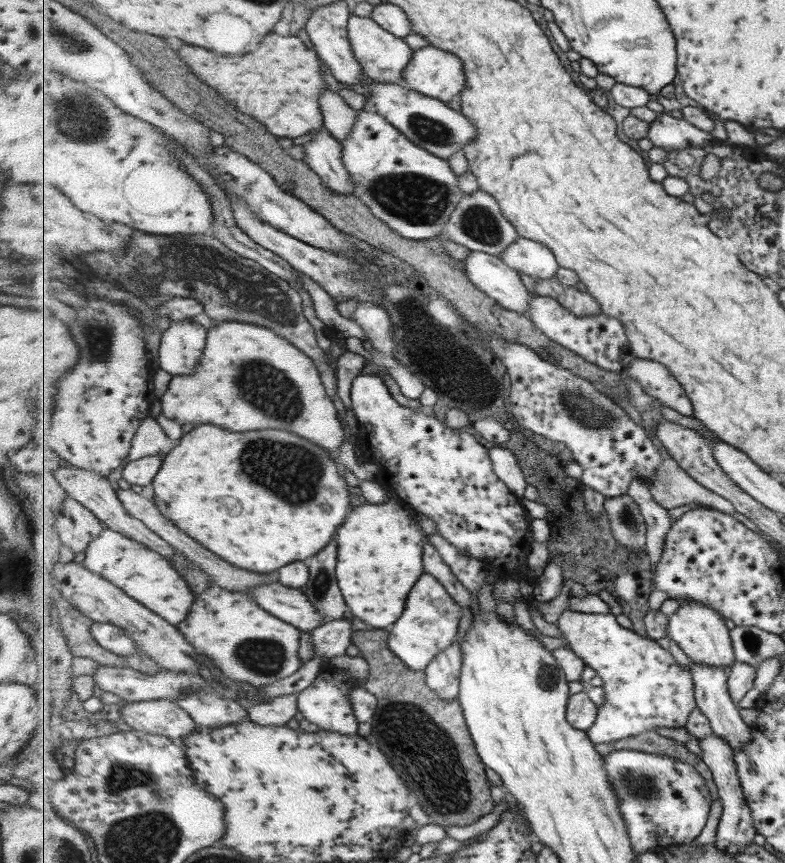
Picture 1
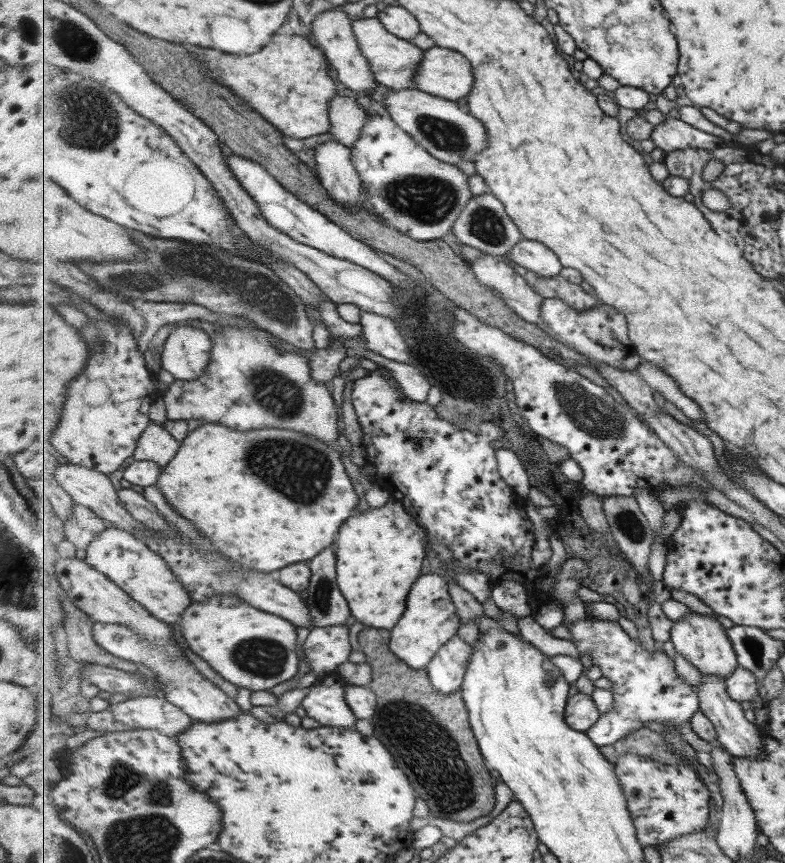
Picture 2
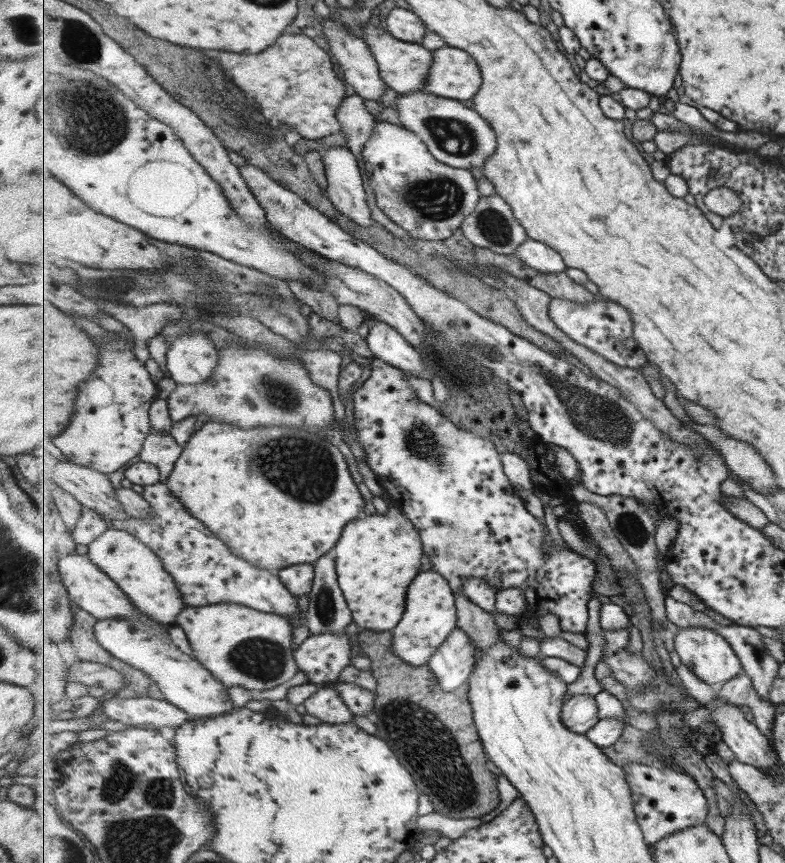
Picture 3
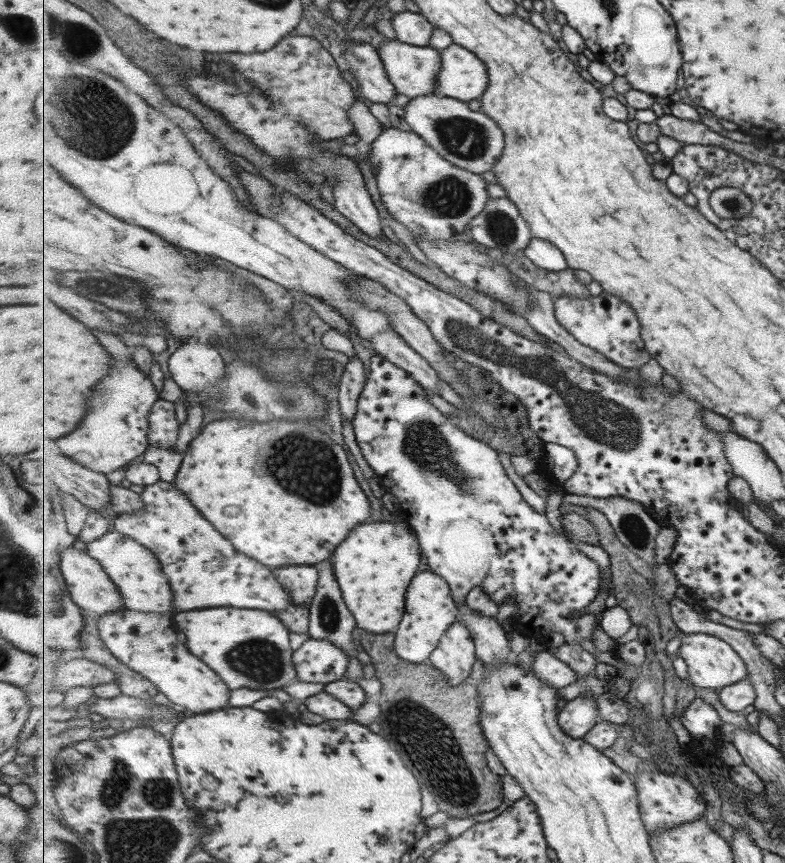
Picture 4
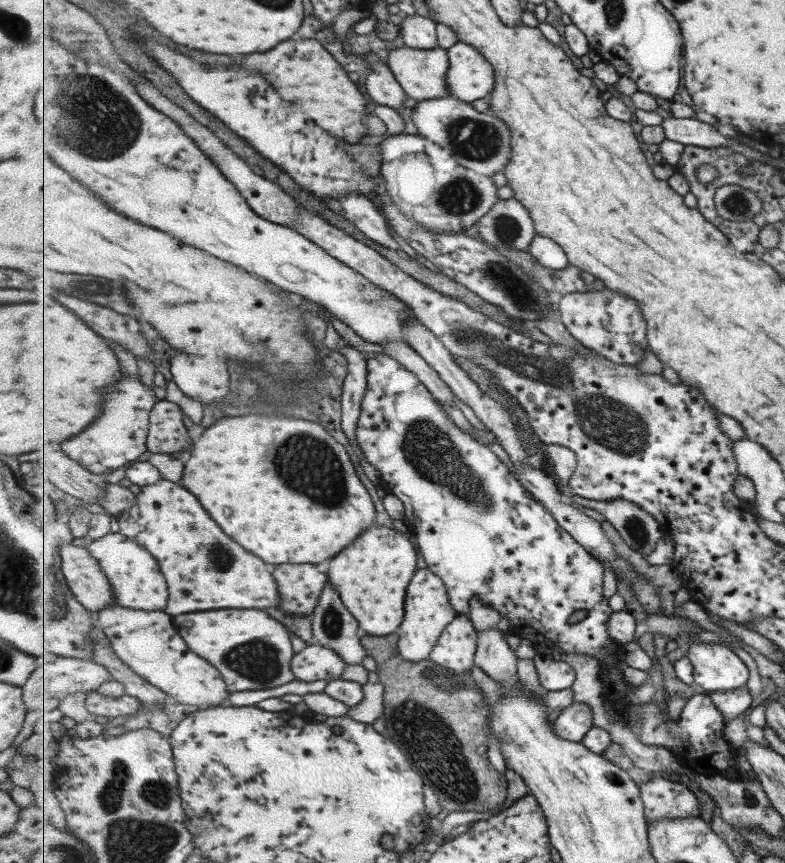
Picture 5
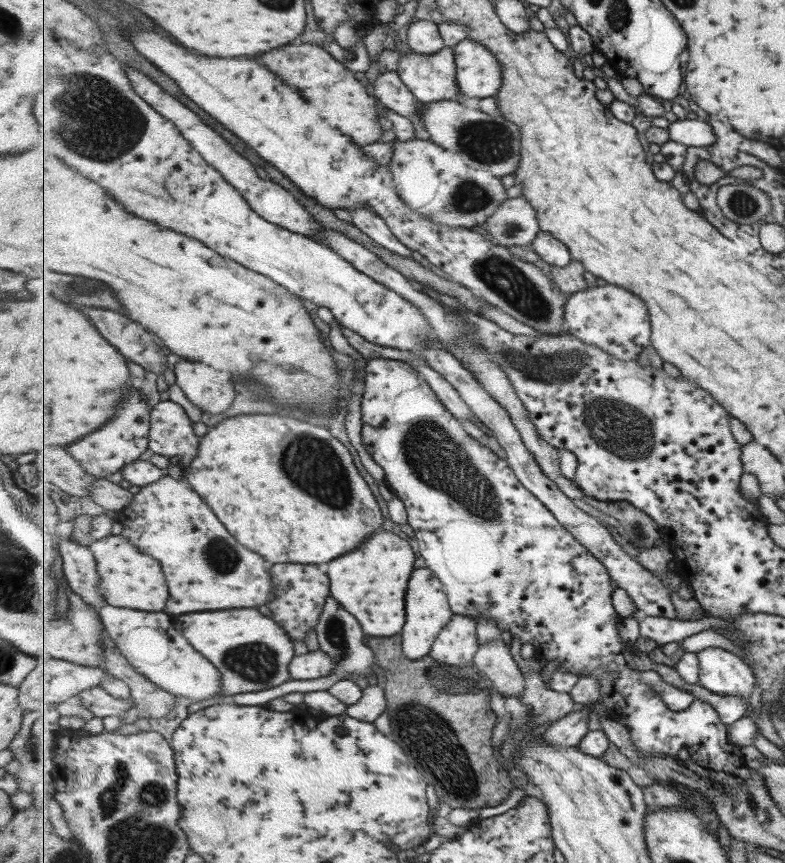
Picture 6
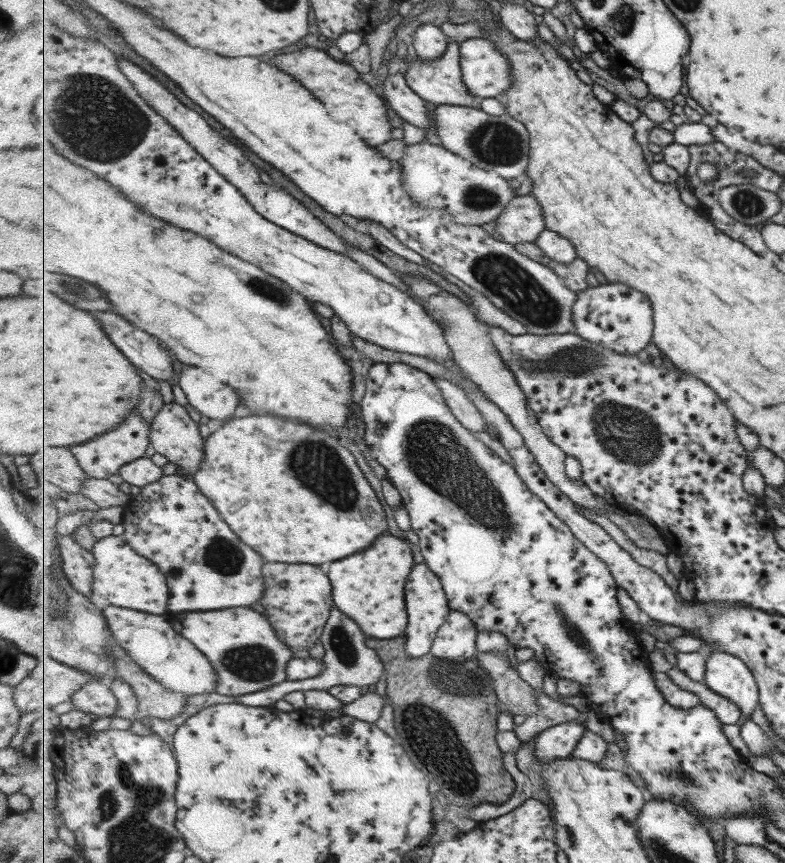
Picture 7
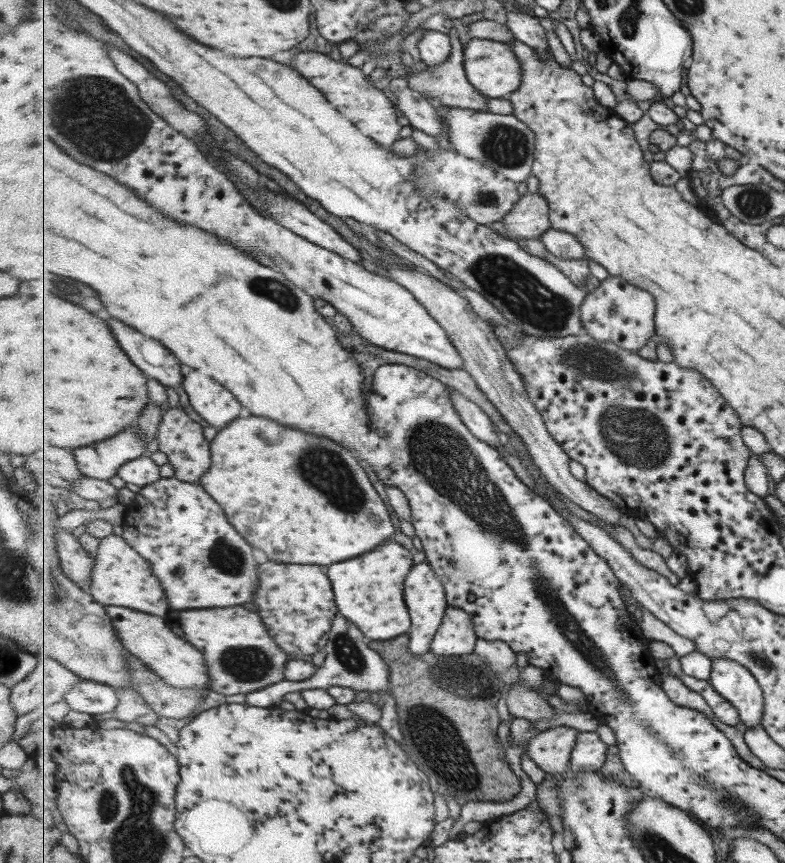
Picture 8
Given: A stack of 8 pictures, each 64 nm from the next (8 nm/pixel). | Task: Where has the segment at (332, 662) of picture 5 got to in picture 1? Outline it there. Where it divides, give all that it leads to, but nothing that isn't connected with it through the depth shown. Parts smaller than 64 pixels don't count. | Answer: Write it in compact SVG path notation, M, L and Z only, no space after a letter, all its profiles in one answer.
M336 620L324 623L310 632L314 644L314 656L321 656L322 666L329 665L329 662L337 656L347 654L347 648L353 643L354 631L351 626L353 626L352 620Z

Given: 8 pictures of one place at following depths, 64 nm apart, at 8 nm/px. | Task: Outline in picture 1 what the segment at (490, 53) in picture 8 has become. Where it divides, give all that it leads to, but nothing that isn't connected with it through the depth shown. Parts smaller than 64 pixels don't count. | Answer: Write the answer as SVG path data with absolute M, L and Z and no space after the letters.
M433 45L415 50L403 77L409 89L445 102L461 96L468 81L459 55Z

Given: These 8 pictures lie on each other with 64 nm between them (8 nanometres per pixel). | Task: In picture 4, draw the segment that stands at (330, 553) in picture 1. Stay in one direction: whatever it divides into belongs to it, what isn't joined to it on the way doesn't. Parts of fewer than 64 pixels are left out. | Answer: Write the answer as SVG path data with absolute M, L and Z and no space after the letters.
M327 560L327 562L319 564L319 568L323 568L323 570L320 571L320 586L310 606L309 636L317 638L317 640L325 639L329 642L335 642L341 647L341 650L345 650L346 654L349 654L351 658L355 658L359 654L359 650L357 650L357 644L353 640L353 630L358 627L358 624L355 622L353 614L345 606L345 600L343 600L339 584L335 580L331 562Z

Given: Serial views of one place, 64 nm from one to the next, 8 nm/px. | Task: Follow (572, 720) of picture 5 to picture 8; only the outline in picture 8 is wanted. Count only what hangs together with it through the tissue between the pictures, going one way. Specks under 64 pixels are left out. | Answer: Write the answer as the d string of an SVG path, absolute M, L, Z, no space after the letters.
M565 725L547 729L531 740L527 748L528 757L546 776L567 773L580 734L581 730Z

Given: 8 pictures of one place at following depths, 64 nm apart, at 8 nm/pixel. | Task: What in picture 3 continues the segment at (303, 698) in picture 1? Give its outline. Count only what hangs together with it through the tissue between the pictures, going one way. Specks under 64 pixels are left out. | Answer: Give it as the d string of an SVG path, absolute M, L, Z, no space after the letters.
M327 682L304 702L307 712L323 723L351 723L354 712L337 690L337 683Z

